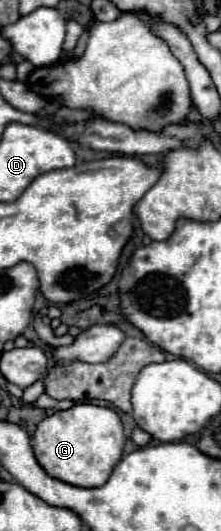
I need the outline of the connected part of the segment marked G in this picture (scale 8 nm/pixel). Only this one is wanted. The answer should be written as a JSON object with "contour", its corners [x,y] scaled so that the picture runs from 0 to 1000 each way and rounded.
{"contour":[[[335,761],[308,772],[208,783],[172,798],[145,829],[154,829],[154,855],[181,878],[235,900],[371,919],[462,915],[498,900],[534,866],[552,863],[570,836],[543,783],[507,768],[434,761]]]}

